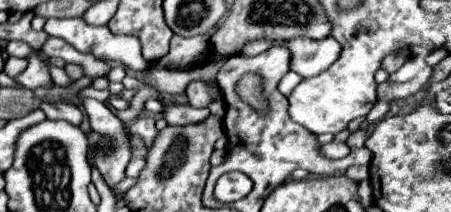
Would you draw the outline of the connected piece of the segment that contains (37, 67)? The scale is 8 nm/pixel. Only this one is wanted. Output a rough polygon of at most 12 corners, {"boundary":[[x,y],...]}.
{"boundary":[[38,55],[16,81],[26,89],[48,87],[52,83],[48,67]]}

